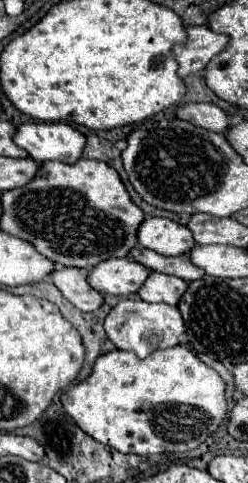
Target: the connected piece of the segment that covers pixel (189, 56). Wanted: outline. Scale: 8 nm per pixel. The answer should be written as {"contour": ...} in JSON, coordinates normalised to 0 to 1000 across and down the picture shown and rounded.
{"contour":[[[754,56],[754,93],[698,97],[722,130],[722,155],[754,159],[819,147],[843,126],[923,89],[923,72],[867,68],[843,56]]]}

